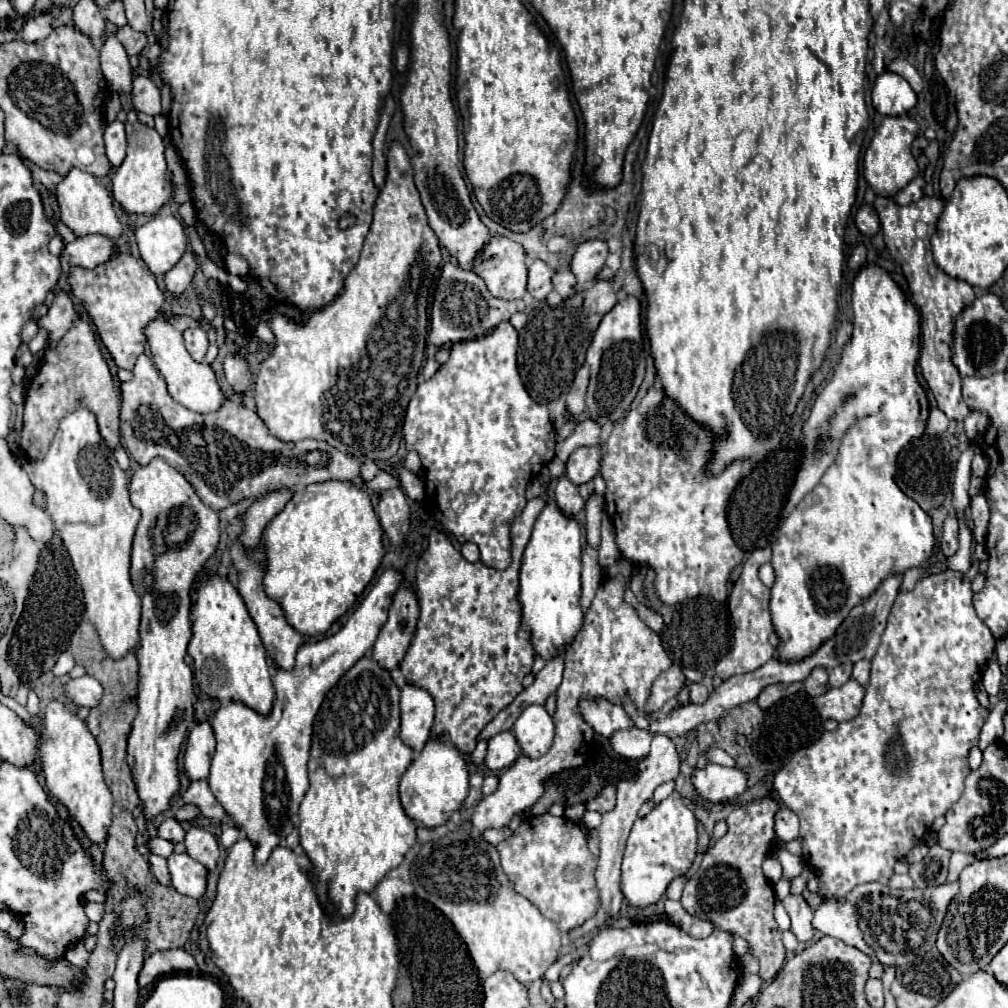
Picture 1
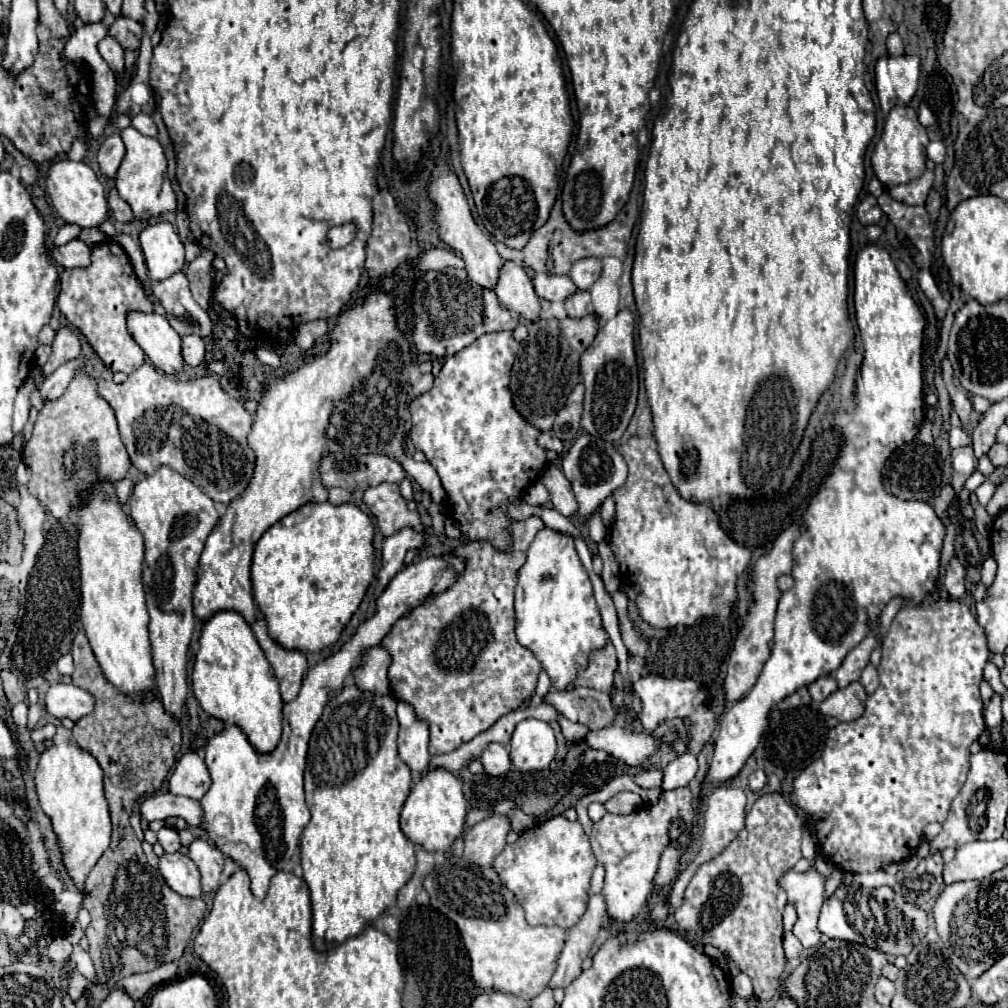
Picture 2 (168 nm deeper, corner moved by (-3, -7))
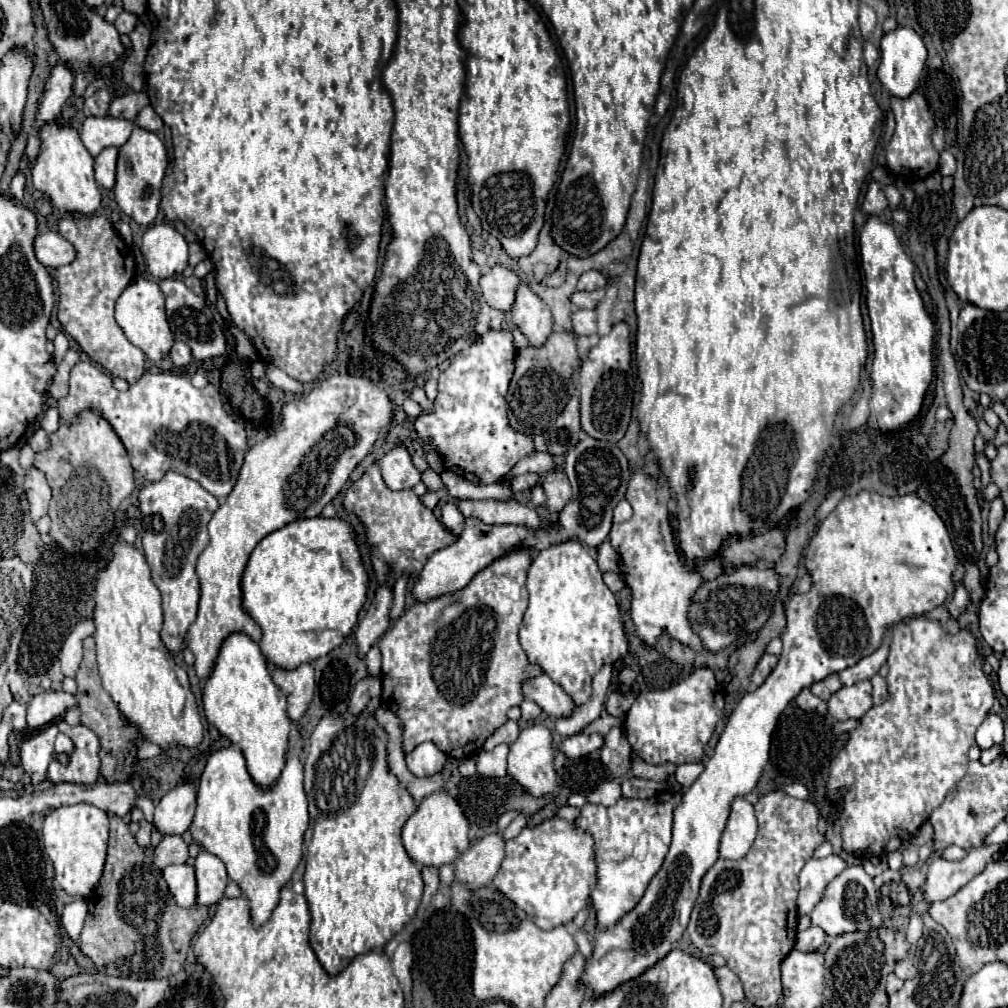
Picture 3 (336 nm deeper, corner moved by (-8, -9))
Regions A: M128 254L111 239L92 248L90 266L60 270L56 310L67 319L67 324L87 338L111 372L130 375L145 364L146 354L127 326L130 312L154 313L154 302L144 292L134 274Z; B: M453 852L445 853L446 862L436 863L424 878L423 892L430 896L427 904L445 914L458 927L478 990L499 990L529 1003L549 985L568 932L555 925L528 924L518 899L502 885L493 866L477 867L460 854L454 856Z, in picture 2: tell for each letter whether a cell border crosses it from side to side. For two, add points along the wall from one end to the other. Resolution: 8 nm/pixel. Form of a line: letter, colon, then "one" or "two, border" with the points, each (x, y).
A: one
B: one

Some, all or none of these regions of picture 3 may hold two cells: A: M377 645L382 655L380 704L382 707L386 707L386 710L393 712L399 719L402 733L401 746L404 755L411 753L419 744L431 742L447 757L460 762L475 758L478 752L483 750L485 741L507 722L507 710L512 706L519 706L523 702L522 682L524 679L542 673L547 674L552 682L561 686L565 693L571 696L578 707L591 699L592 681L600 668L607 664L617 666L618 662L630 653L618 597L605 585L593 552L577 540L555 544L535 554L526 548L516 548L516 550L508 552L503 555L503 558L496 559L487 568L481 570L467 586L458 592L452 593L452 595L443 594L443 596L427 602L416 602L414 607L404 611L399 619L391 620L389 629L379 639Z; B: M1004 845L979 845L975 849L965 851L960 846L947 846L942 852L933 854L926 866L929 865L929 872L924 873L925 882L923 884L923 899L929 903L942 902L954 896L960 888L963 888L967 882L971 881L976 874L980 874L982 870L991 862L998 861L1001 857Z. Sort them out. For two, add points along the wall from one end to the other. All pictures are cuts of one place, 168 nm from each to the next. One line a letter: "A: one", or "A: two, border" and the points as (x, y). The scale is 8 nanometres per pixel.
A: two, border (533, 553), (526, 573), (528, 602), (519, 624), (518, 640), (528, 661), (542, 672)
B: two, border (968, 851), (957, 860), (944, 859), (940, 853)

